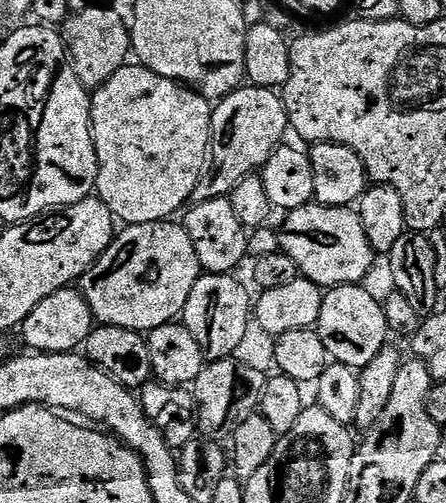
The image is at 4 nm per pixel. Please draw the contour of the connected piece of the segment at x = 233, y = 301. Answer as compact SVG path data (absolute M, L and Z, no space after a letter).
M202 274L195 282L195 290L187 298L183 323L195 334L195 342L199 342L206 361L230 359L247 334L251 325L251 296L249 300L247 289L233 274Z

